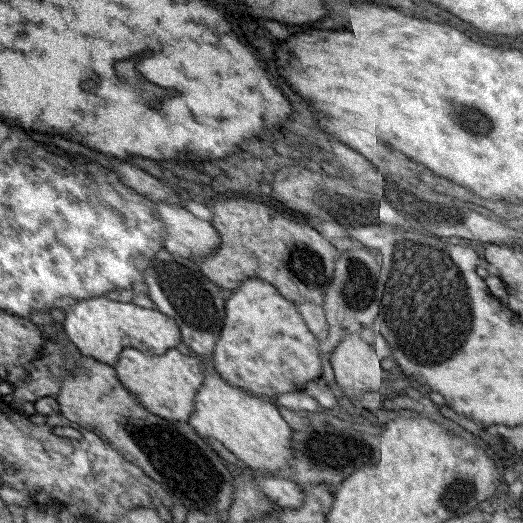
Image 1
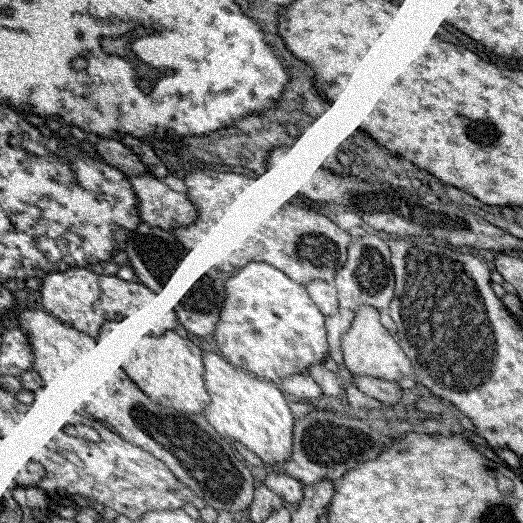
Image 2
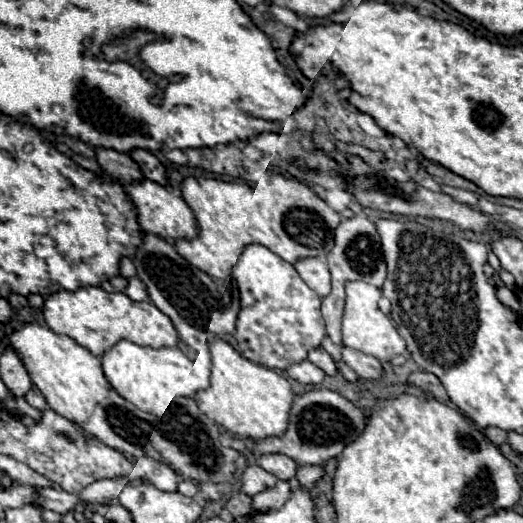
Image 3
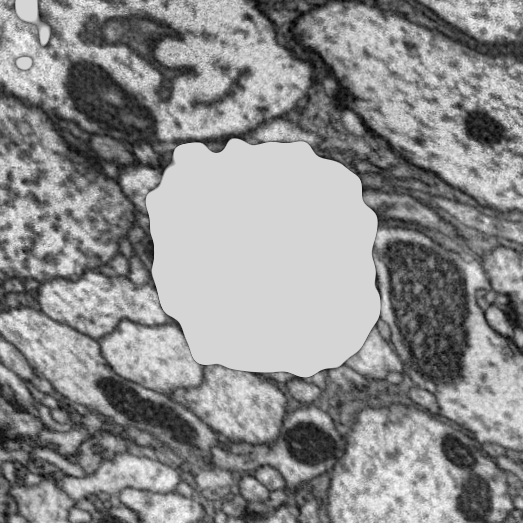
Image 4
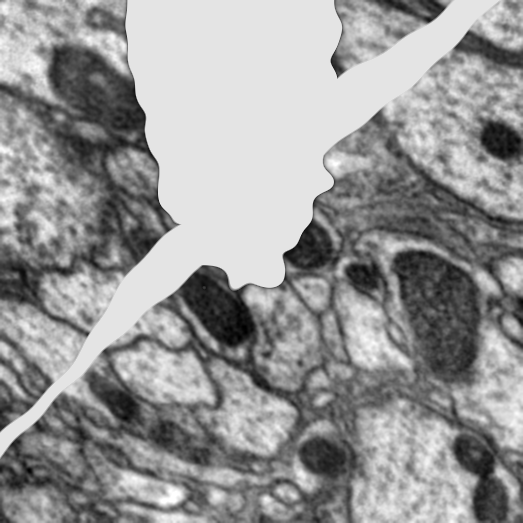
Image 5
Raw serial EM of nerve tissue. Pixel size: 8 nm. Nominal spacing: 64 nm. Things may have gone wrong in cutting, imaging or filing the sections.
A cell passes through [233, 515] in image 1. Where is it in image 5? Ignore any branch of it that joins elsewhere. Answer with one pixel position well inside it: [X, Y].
[274, 510]

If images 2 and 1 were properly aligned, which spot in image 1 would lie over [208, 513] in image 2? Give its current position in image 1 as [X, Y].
[179, 510]

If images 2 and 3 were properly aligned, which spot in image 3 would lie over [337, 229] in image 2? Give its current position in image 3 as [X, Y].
[327, 208]

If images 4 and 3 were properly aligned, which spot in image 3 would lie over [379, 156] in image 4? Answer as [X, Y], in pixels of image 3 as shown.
[394, 151]

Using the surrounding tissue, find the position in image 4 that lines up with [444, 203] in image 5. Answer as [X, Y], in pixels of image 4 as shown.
[432, 189]

